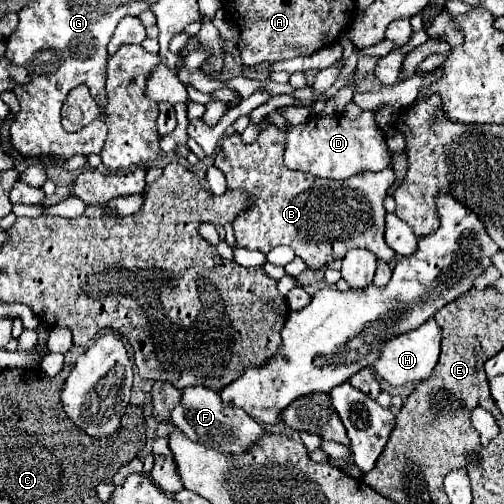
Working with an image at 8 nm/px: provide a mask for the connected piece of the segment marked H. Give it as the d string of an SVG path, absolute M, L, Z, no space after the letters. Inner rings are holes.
M430 318L420 328L388 340L384 344L384 348L382 348L382 358L376 360L376 364L374 364L376 374L382 376L392 386L402 386L406 382L420 384L422 380L426 380L432 374L432 370L434 370L434 366L438 362L438 356L440 356L440 338L442 338L442 330L436 324L436 320Z

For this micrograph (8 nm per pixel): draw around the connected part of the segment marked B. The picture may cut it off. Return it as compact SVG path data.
M270 124L260 132L256 142L244 144L242 136L234 132L228 138L224 138L220 150L216 152L214 164L224 172L228 190L240 190L250 196L250 206L242 210L232 222L238 246L244 246L248 250L260 250L266 254L274 246L286 244L286 246L292 246L296 250L296 256L300 256L308 264L308 268L314 268L314 270L324 266L330 260L344 258L350 246L366 248L374 252L378 260L390 262L394 256L394 250L384 240L386 210L382 202L384 202L384 196L388 194L388 188L394 182L392 168L384 168L382 172L360 172L358 176L352 176L348 180L328 180L328 178L318 178L306 172L296 172L286 168L284 148L286 148L286 128L278 128L276 124Z

